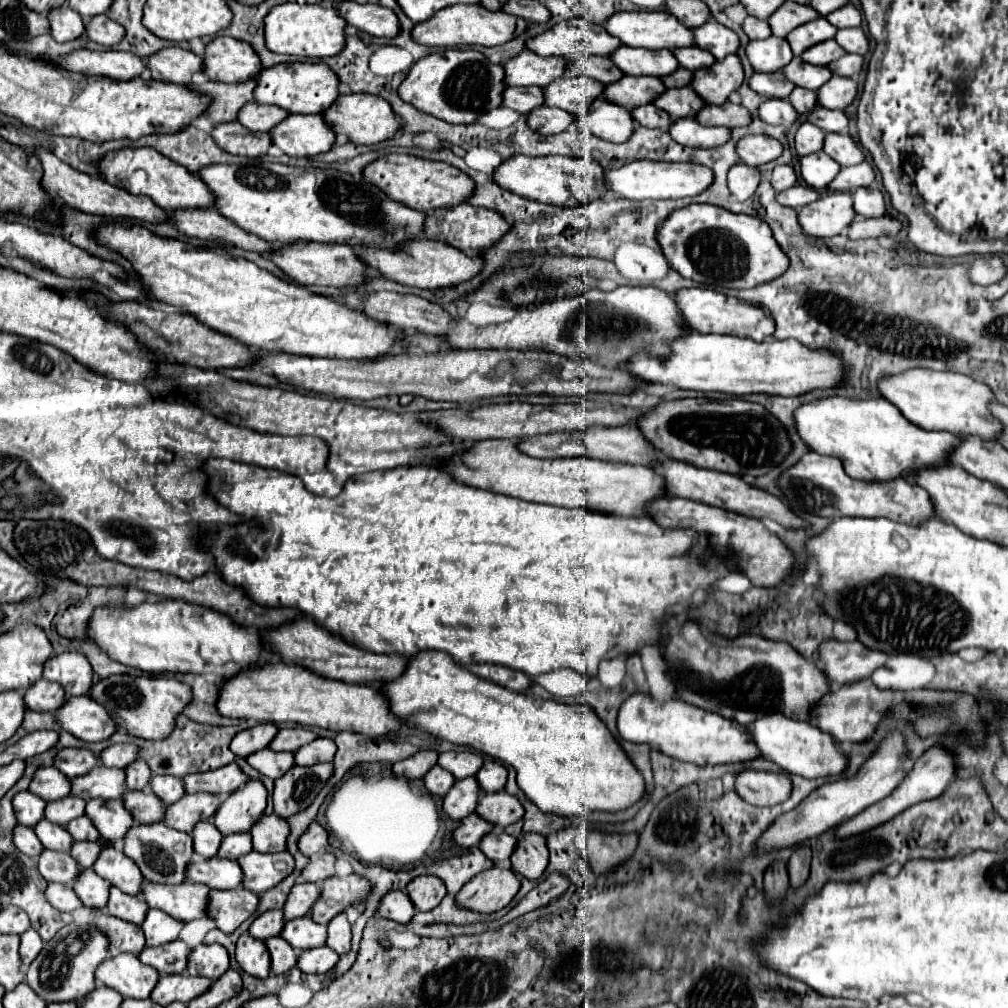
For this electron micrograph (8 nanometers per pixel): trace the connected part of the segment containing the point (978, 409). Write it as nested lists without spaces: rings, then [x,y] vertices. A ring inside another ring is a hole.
[[[916,367],[898,375],[882,377],[878,381],[878,391],[884,399],[894,403],[908,421],[928,431],[950,431],[954,435],[980,435],[982,439],[994,439],[1002,427],[988,413],[988,403],[994,401],[990,387],[970,379],[968,375]]]

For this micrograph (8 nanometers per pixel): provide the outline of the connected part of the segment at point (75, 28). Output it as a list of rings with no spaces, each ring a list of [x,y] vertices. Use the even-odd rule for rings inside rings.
[[[66,3],[62,7],[48,11],[46,19],[50,23],[50,35],[56,41],[70,41],[84,33],[82,17],[74,9],[70,9]]]

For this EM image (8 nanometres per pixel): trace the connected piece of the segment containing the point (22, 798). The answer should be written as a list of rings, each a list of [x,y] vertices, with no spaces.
[[[22,791],[14,797],[14,811],[20,825],[34,827],[44,817],[44,807],[46,801],[38,795],[32,795],[30,791]]]

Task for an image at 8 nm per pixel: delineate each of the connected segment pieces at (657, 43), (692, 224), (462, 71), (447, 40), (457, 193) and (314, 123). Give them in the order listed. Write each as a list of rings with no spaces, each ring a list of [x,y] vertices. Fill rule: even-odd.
[[[620,11],[606,19],[606,31],[618,37],[624,45],[644,47],[644,49],[674,49],[694,45],[692,31],[684,27],[674,15],[666,11]]]
[[[692,203],[672,211],[660,225],[656,241],[672,269],[710,287],[748,289],[772,281],[788,269],[788,257],[762,219],[736,215],[716,205]]]
[[[446,49],[444,53],[430,53],[416,61],[400,83],[398,95],[416,109],[442,121],[474,123],[478,115],[500,107],[504,87],[502,65],[490,63],[482,53],[472,49]]]
[[[452,5],[440,9],[432,19],[426,19],[424,23],[414,25],[412,39],[420,45],[432,45],[432,47],[456,47],[456,45],[502,45],[514,37],[518,37],[526,29],[526,21],[518,19],[514,15],[508,15],[504,11],[488,11],[482,5]]]
[[[390,153],[386,157],[380,157],[368,163],[362,171],[362,179],[368,179],[368,183],[376,183],[376,187],[380,187],[380,191],[384,191],[390,199],[396,199],[424,213],[438,207],[454,207],[466,201],[474,189],[472,179],[460,169],[442,161],[420,159],[420,157],[402,155],[402,153]]]
[[[288,115],[280,127],[272,127],[272,143],[288,157],[314,157],[336,141],[322,115]]]

